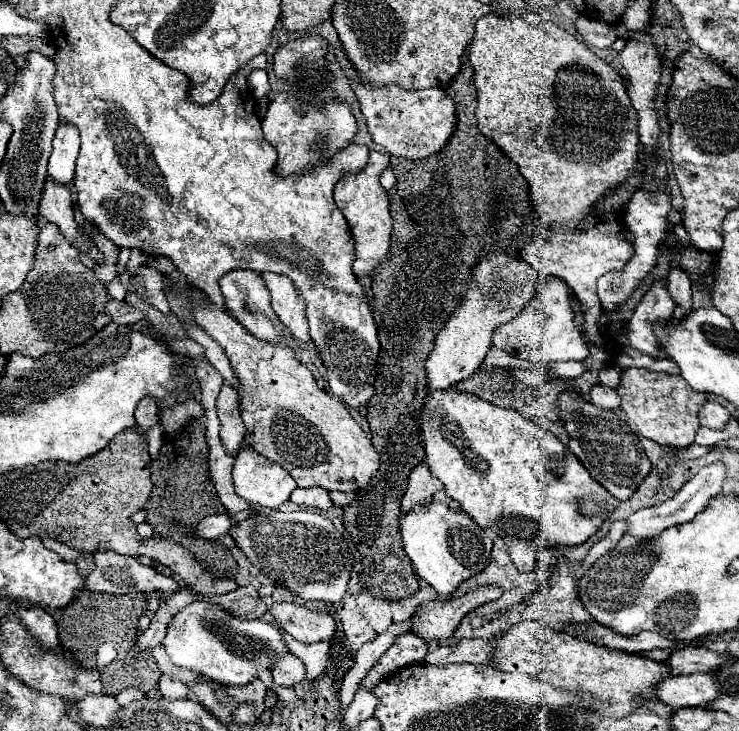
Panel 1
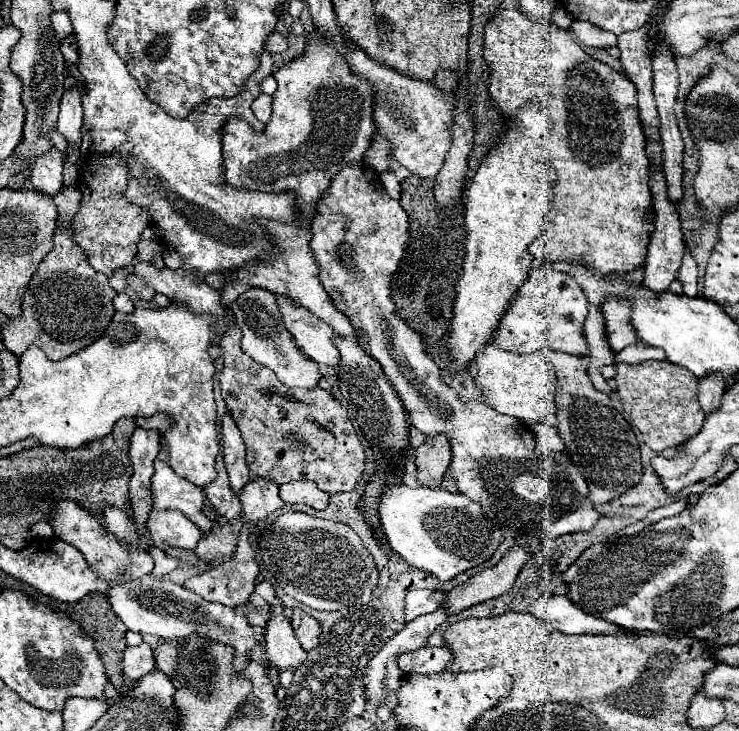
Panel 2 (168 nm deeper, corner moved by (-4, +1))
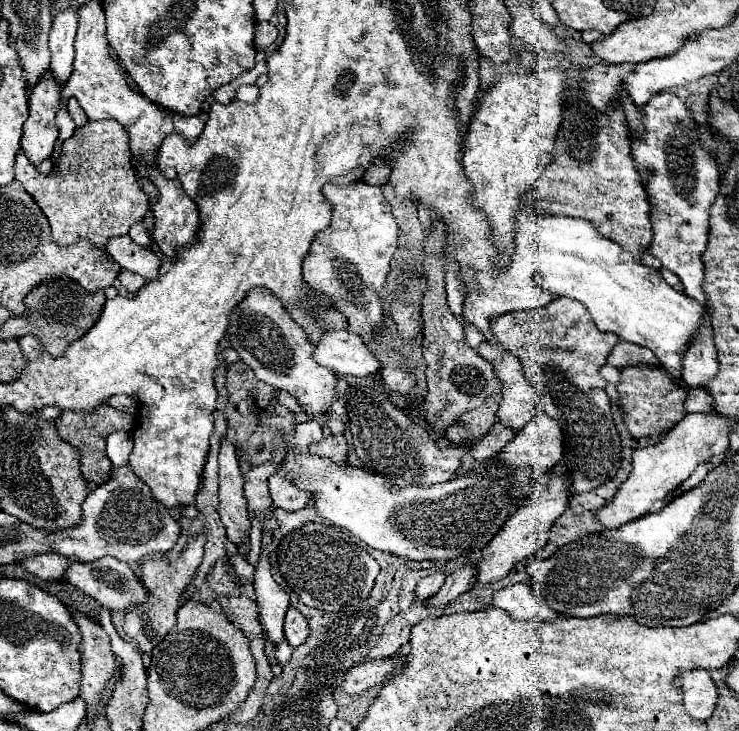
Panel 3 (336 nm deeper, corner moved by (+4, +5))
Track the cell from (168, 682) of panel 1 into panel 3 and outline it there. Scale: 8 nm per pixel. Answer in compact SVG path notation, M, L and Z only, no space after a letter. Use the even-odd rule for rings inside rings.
M200 531L196 537L192 537L188 541L188 545L182 549L182 553L178 557L174 557L174 559L154 557L154 559L146 559L140 563L138 579L148 593L148 601L144 605L128 607L124 613L124 623L122 623L126 634L137 643L140 653L150 653L152 647L158 643L158 639L166 637L166 633L174 627L176 611L182 601L182 593L186 591L188 583L194 577L194 571L202 563L204 545L206 545L206 535Z

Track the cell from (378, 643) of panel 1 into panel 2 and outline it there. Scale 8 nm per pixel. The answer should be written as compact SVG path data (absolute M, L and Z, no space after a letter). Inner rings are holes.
M420 589L420 591L410 591L406 595L406 609L404 609L404 623L414 621L420 615L432 613L436 611L446 599L444 591L428 591L428 589Z

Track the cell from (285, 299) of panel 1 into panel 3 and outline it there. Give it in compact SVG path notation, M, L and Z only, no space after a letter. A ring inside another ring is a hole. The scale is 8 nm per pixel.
M346 329L326 331L320 343L316 343L314 359L342 375L368 377L380 371L380 363L364 339Z

